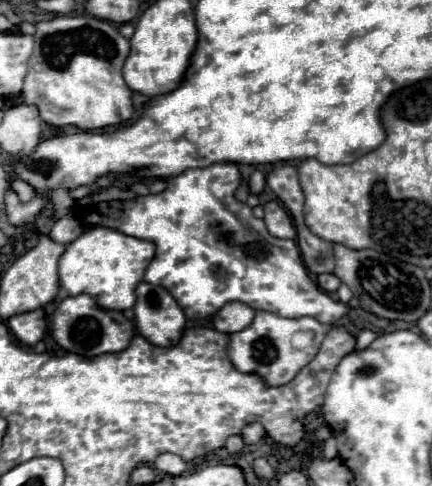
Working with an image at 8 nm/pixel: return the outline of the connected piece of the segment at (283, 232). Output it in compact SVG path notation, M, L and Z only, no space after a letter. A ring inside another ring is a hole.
M275 200L267 202L265 206L265 224L267 224L267 230L277 236L277 238L295 238L297 232L295 232L295 226L289 218L289 214L283 210L283 206Z

